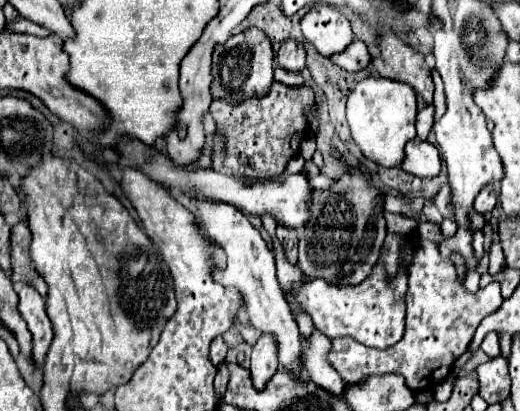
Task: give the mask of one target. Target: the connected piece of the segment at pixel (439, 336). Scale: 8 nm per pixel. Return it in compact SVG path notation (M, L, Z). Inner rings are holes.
M420 239L416 247L416 257L412 257L412 269L408 275L408 291L406 291L406 331L404 337L388 347L388 349L372 349L360 345L350 337L340 337L332 341L330 361L346 383L360 383L368 375L384 375L384 373L400 373L406 379L406 385L412 391L430 387L436 379L434 371L440 367L450 367L462 355L480 321L494 313L502 305L500 283L492 281L476 295L470 295L464 285L458 281L454 265L450 261L440 261L436 253L436 243L428 239Z

